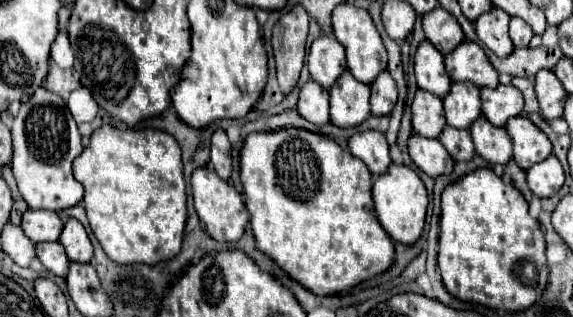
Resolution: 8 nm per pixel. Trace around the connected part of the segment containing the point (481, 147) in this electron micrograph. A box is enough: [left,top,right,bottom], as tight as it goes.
[470,116,512,166]

